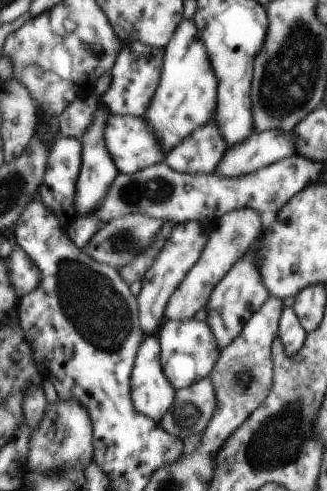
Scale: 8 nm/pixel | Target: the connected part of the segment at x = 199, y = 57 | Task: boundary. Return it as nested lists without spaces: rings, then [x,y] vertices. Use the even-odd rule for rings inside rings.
[[[194,20],[183,21],[166,48],[167,71],[162,71],[163,87],[159,87],[159,99],[155,99],[155,107],[146,111],[147,115],[143,119],[161,140],[168,154],[192,131],[214,119],[219,83],[207,59],[206,47]]]

